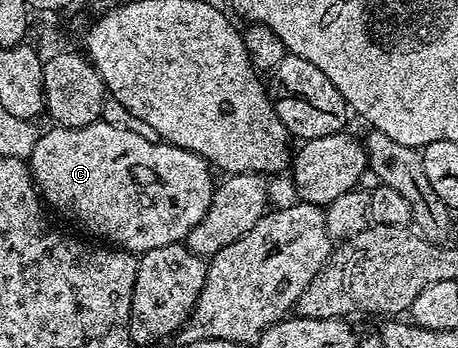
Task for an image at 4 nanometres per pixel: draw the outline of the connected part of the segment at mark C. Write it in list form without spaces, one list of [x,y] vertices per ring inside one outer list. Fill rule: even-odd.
[[[104,121],[84,127],[55,125],[50,129],[52,131],[44,130],[40,134],[29,156],[35,186],[52,212],[60,211],[65,218],[80,223],[85,230],[96,235],[96,240],[132,253],[161,249],[161,245],[186,240],[193,225],[205,217],[217,183],[211,180],[211,164],[197,153],[174,147],[172,143],[145,141],[141,133]]]

